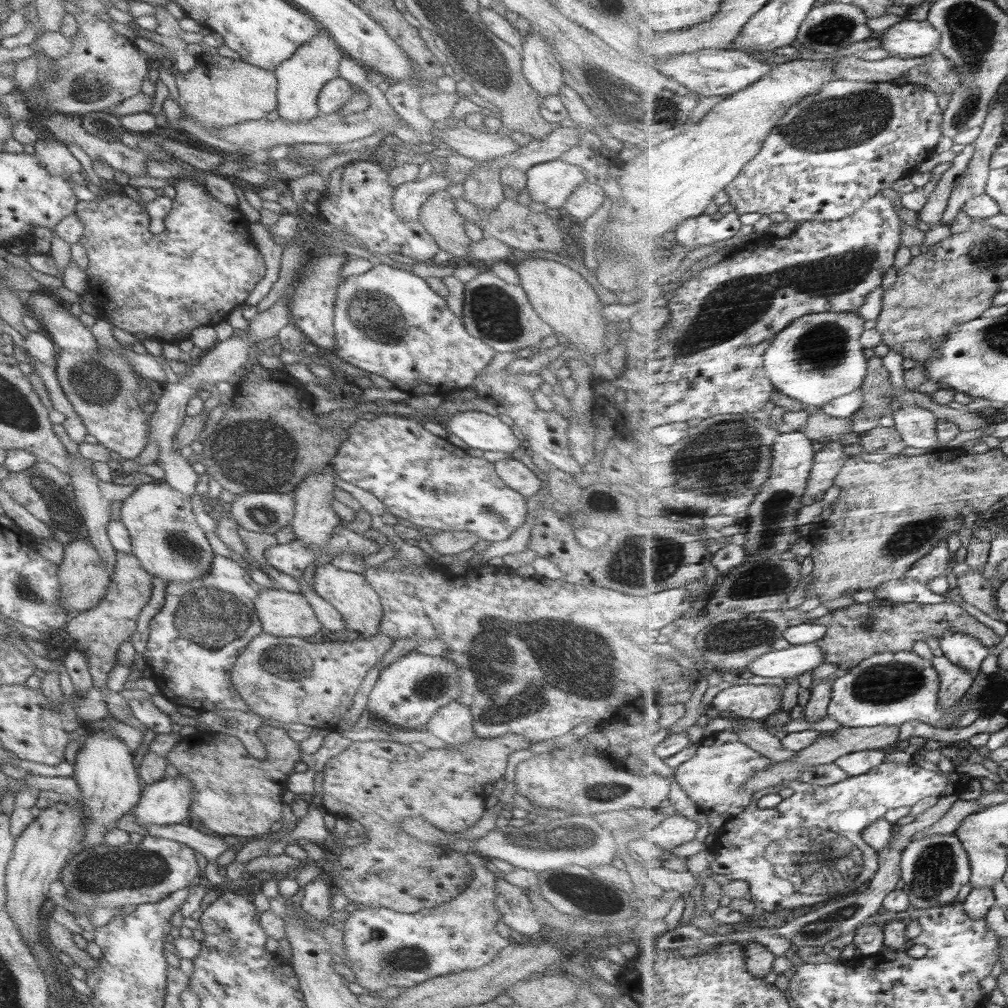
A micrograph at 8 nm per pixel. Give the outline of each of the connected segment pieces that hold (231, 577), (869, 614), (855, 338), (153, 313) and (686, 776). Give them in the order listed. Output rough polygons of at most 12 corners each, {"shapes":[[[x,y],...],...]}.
{"shapes":[[[214,555],[164,586],[141,654],[159,693],[249,711],[229,671],[259,586]],[[958,588],[937,604],[853,603],[815,620],[826,662],[851,670],[960,632],[1000,641]],[[795,320],[765,354],[773,386],[819,410],[861,389],[865,320]],[[190,176],[160,230],[129,191],[77,201],[85,293],[176,344],[264,274],[248,220]],[[719,731],[671,770],[700,809],[737,816],[774,762]]]}

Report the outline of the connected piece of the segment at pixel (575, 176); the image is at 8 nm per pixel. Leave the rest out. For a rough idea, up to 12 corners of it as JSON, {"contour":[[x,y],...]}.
{"contour":[[558,158],[528,168],[533,202],[561,214],[585,181],[581,167]]}

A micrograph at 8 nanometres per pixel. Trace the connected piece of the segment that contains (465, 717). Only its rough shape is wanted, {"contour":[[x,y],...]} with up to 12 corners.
{"contour":[[454,700],[422,730],[449,746],[475,737],[469,709]]}

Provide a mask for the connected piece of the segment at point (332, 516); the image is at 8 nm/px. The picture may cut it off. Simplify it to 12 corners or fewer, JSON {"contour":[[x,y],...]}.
{"contour":[[327,464],[293,490],[289,521],[303,546],[325,546],[341,522]]}

